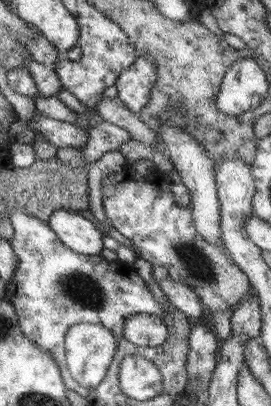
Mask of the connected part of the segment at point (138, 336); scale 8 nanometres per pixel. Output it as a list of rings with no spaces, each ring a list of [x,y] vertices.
[[[131,314],[125,320],[123,337],[139,347],[159,347],[169,338],[169,328],[160,315]]]

